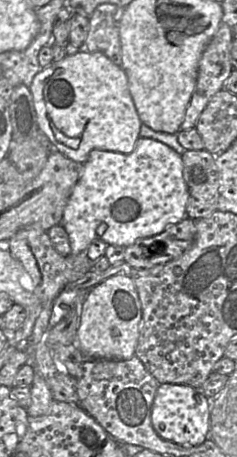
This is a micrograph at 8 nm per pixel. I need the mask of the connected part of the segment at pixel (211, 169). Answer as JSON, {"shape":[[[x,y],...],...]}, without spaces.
{"shape":[[[205,149],[187,150],[181,157],[189,192],[187,216],[192,219],[207,217],[218,210],[219,173],[215,157]]]}

